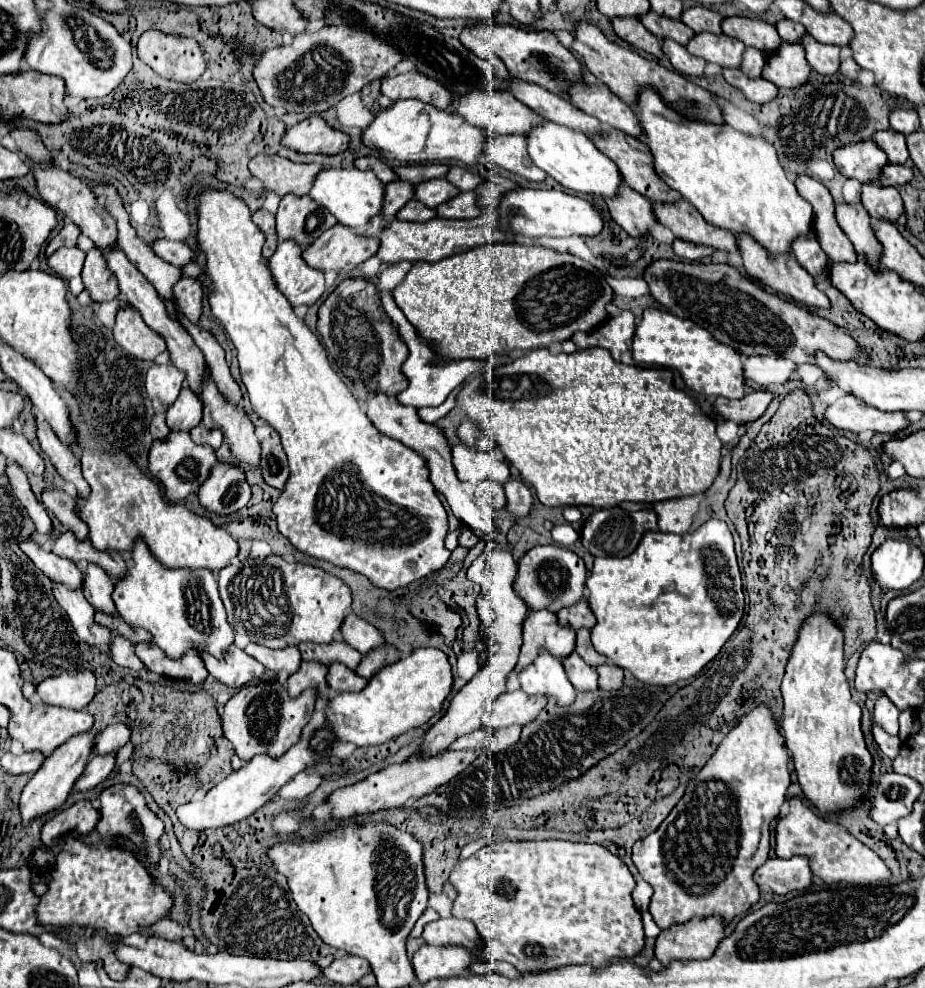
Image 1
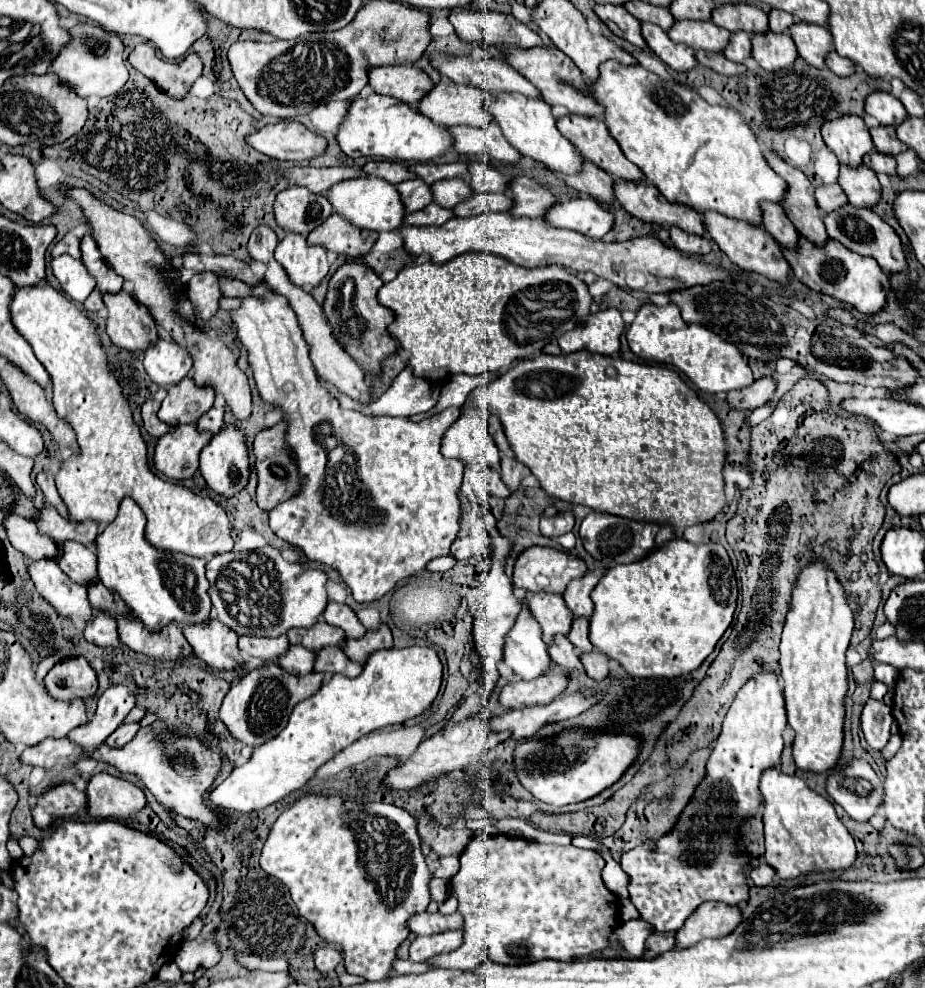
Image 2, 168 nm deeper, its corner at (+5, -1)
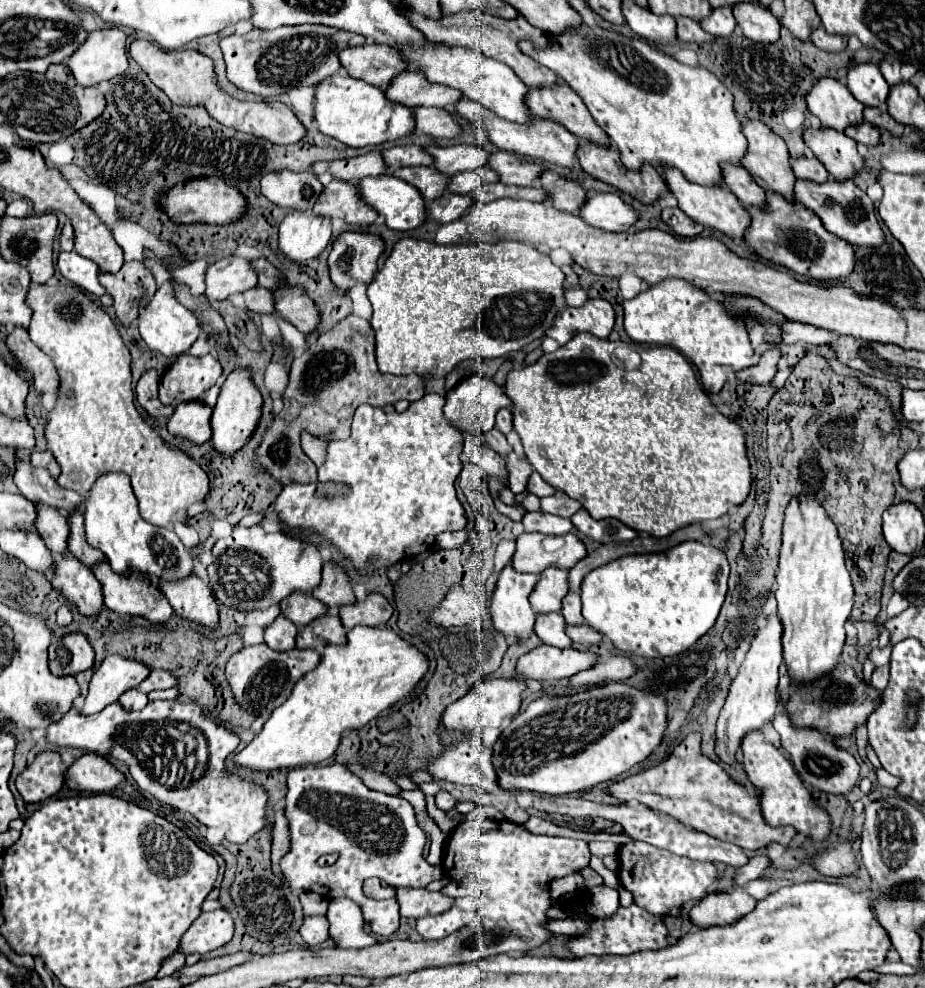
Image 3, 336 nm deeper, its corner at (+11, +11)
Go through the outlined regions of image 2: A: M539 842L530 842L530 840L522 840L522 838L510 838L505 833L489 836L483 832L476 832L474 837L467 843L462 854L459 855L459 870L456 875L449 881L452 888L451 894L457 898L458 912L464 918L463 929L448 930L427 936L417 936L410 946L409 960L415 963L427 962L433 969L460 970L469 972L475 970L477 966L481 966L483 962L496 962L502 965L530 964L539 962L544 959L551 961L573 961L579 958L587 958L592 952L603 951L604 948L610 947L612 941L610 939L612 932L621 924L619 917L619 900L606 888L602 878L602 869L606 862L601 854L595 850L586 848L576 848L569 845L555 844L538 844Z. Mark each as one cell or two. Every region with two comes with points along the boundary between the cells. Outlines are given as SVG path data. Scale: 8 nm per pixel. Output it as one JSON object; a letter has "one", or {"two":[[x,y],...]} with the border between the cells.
{"A":{"two":[[463,929],[460,945],[450,951],[434,954],[426,961]]}}

